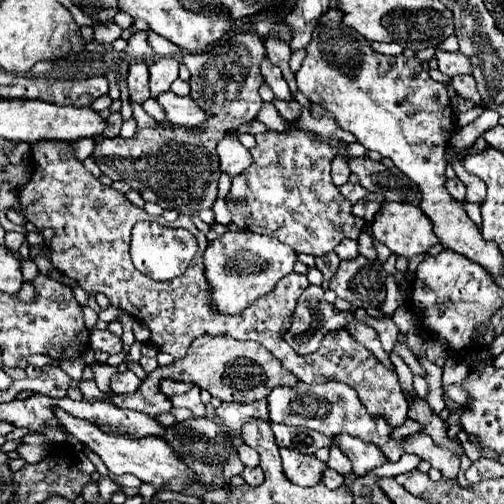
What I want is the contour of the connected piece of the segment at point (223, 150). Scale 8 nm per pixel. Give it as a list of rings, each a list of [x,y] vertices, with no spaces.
[[[225,135],[217,145],[217,155],[221,169],[231,177],[239,175],[251,165],[251,153],[241,145],[237,135]]]

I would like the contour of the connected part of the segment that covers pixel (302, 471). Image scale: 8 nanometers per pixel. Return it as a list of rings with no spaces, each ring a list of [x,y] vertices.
[[[279,449],[283,459],[283,471],[289,481],[301,487],[313,487],[321,483],[327,463],[319,461],[315,455],[301,455],[299,451]]]

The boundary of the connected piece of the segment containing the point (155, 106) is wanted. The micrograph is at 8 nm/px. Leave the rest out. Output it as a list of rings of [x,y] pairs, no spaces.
[[[149,98],[141,104],[143,109],[159,123],[165,120],[165,111],[153,98]]]

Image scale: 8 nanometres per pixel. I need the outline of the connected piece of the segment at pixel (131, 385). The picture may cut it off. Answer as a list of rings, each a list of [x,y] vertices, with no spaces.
[[[125,371],[125,373],[115,373],[111,377],[111,383],[109,387],[115,391],[115,393],[135,393],[141,385],[141,379],[133,373],[133,371]]]

